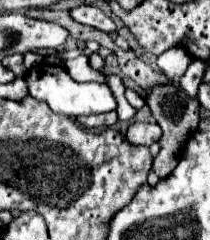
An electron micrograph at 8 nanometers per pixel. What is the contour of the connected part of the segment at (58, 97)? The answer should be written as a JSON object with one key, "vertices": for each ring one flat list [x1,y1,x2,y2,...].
{"vertices":[[38,64,26,72,26,86,32,98,44,100,52,112,68,118,86,116,86,114,102,114,116,108,116,100,106,84,100,82,76,82,68,76,64,68,52,64]]}

